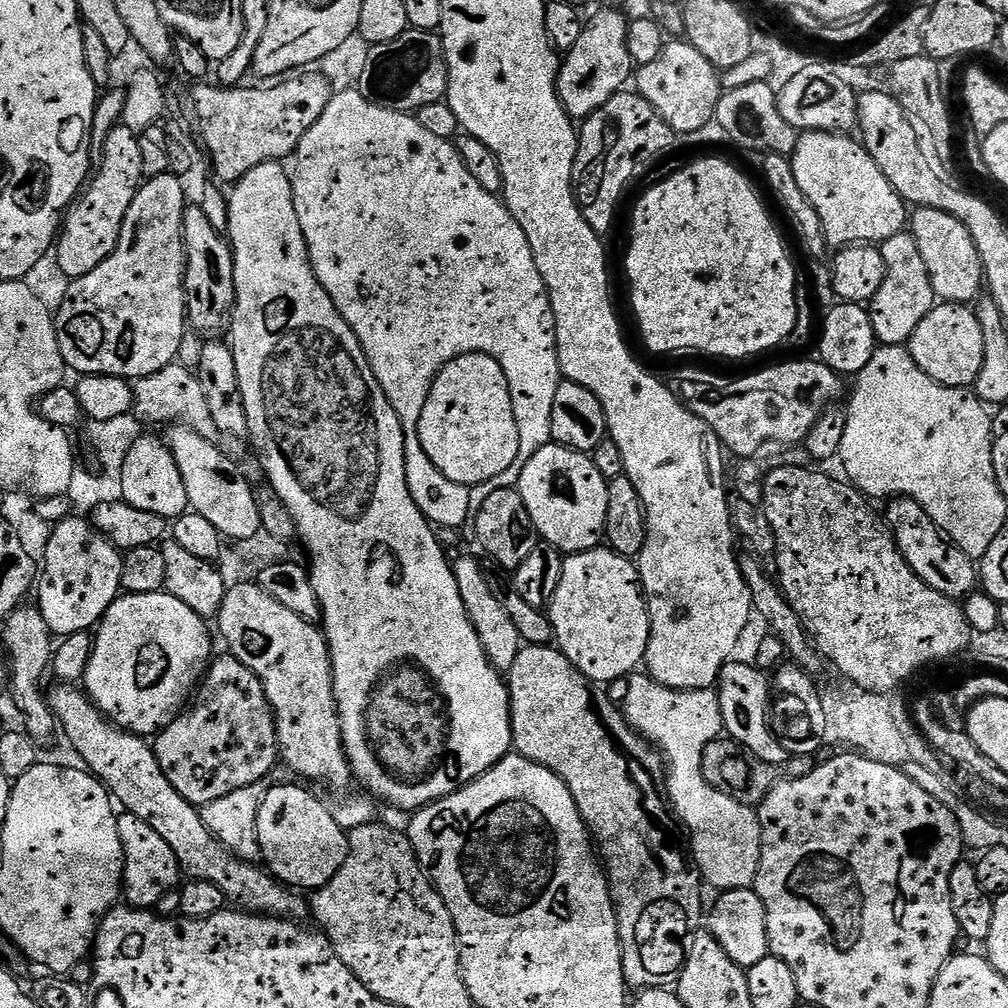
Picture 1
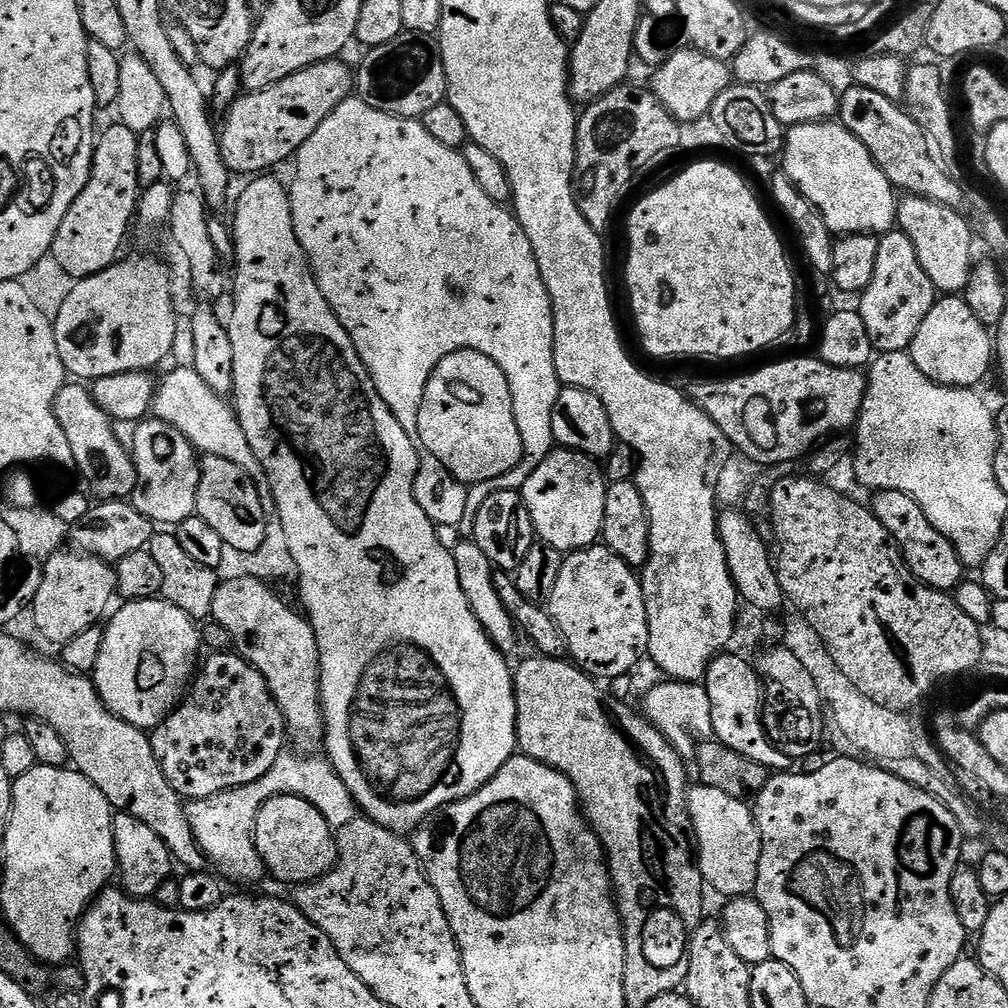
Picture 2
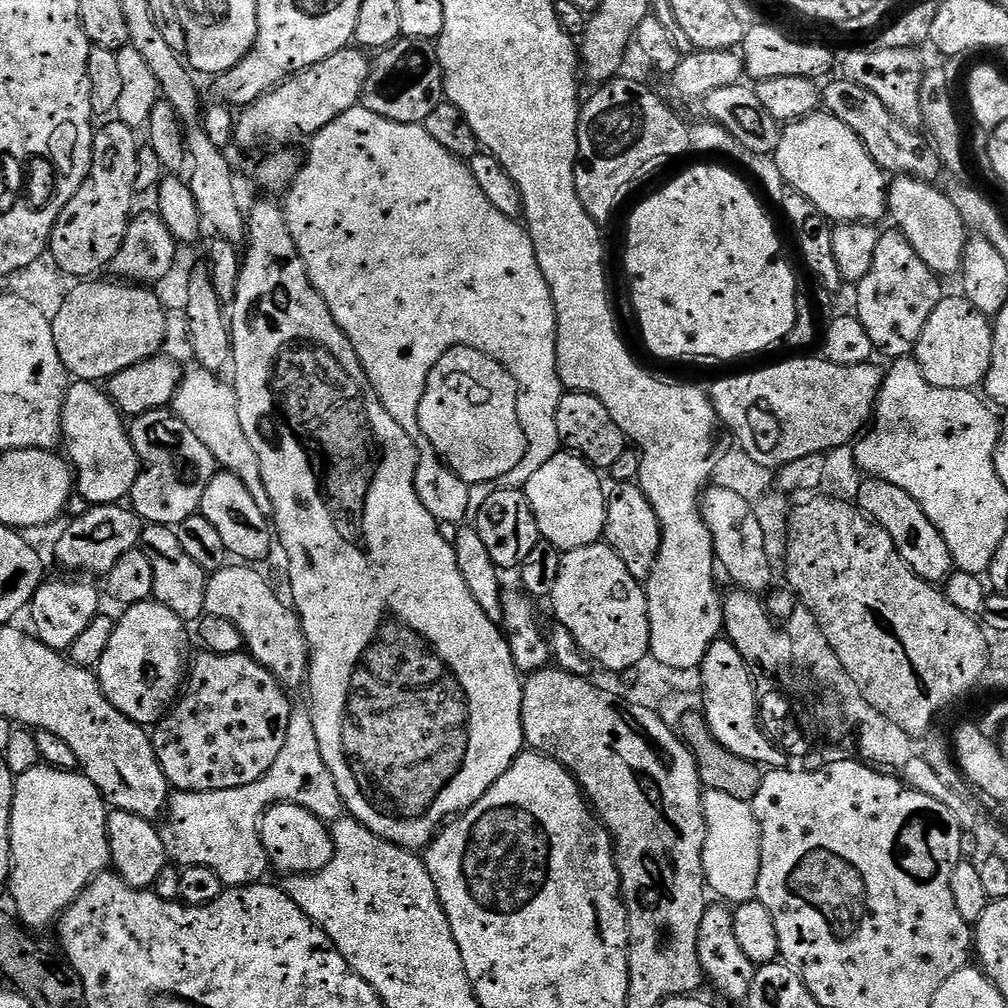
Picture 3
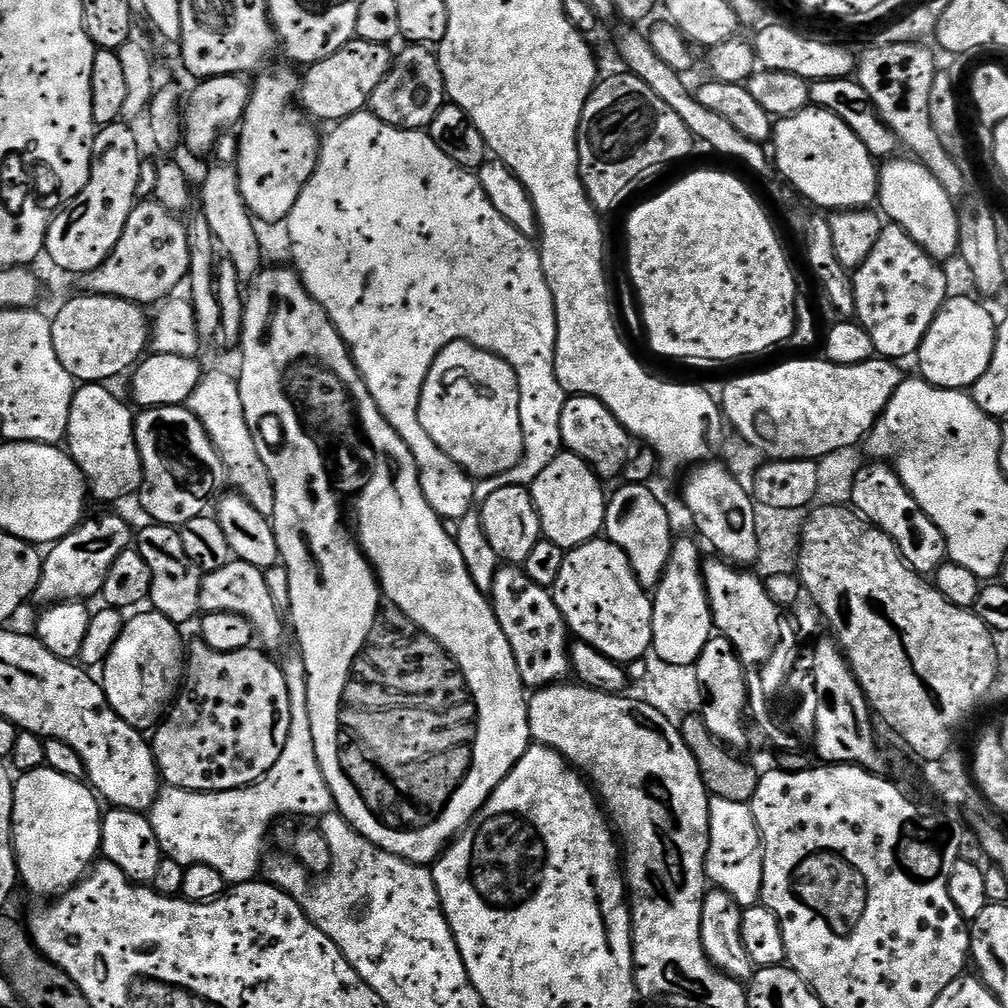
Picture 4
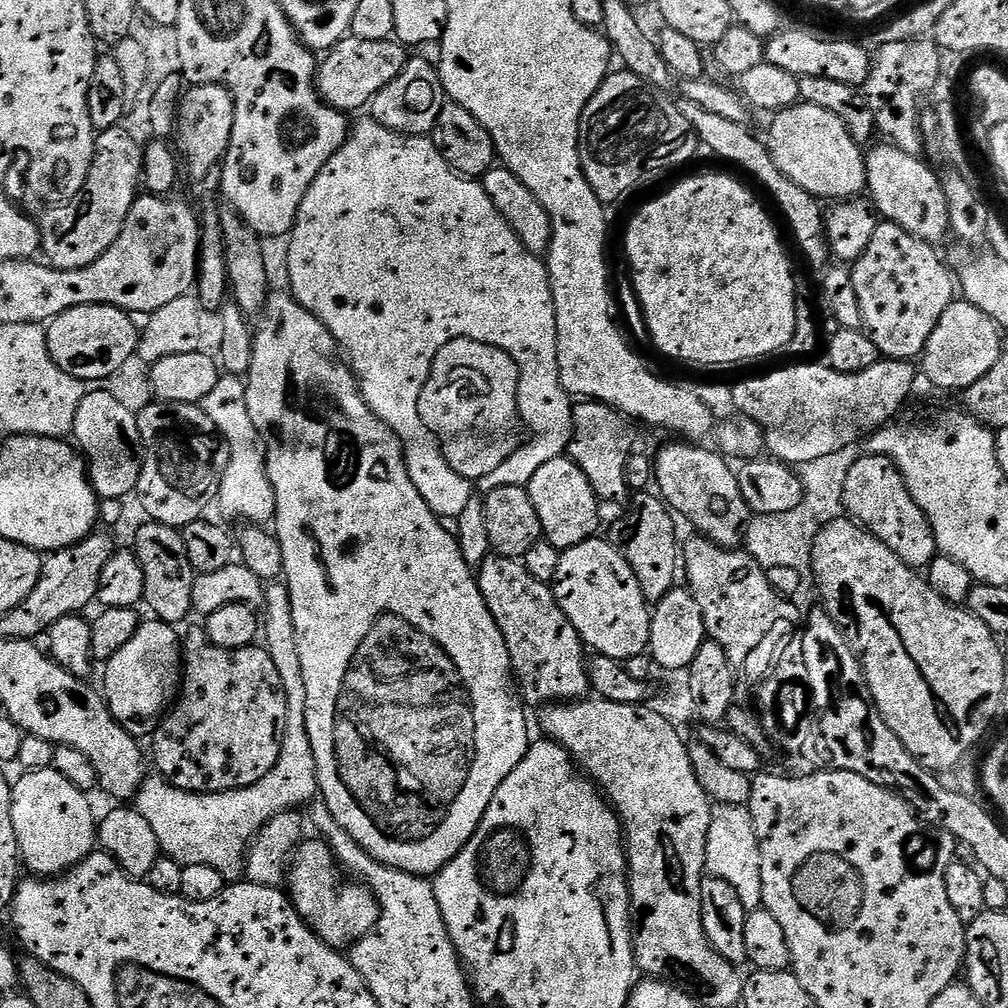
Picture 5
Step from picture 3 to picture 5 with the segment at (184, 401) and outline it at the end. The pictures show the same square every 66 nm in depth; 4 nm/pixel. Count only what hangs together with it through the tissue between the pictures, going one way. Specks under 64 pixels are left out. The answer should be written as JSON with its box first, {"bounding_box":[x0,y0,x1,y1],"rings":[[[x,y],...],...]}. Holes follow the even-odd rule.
{"bounding_box":[201,375,276,526],"rings":[[[221,375],[218,384],[203,400],[201,408],[214,422],[228,450],[227,469],[223,472],[222,485],[216,499],[221,514],[226,518],[240,518],[242,522],[258,526],[271,523],[276,514],[276,491],[269,479],[263,441],[258,439],[252,425],[248,423],[245,383],[237,376]]]}

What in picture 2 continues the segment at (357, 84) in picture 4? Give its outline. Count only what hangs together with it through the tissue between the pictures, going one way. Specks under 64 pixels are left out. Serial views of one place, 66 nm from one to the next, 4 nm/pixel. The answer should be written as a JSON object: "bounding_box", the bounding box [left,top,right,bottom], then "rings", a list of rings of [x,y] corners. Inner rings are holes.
{"bounding_box":[218,58,353,178],"rings":[[[333,58],[298,70],[294,74],[290,74],[290,78],[282,78],[282,82],[278,82],[266,90],[244,92],[239,95],[233,105],[229,107],[228,112],[222,116],[224,125],[220,124],[218,128],[220,150],[229,173],[241,172],[244,178],[248,178],[253,174],[267,173],[275,164],[280,164],[283,160],[291,161],[295,157],[296,151],[306,142],[306,138],[310,138],[310,134],[314,134],[314,130],[318,130],[318,126],[322,126],[322,122],[326,122],[328,115],[344,100],[349,99],[353,92],[353,69],[340,58]]]}

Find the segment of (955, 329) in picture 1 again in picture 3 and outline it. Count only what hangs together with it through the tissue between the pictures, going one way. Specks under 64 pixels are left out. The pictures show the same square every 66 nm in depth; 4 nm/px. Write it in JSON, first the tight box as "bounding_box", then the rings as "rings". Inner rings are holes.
{"bounding_box":[914,295,992,389],"rings":[[[963,295],[941,298],[926,326],[922,326],[922,338],[918,338],[914,353],[926,382],[939,388],[975,389],[983,385],[984,376],[990,370],[991,357],[992,324],[989,317],[979,312]]]}

